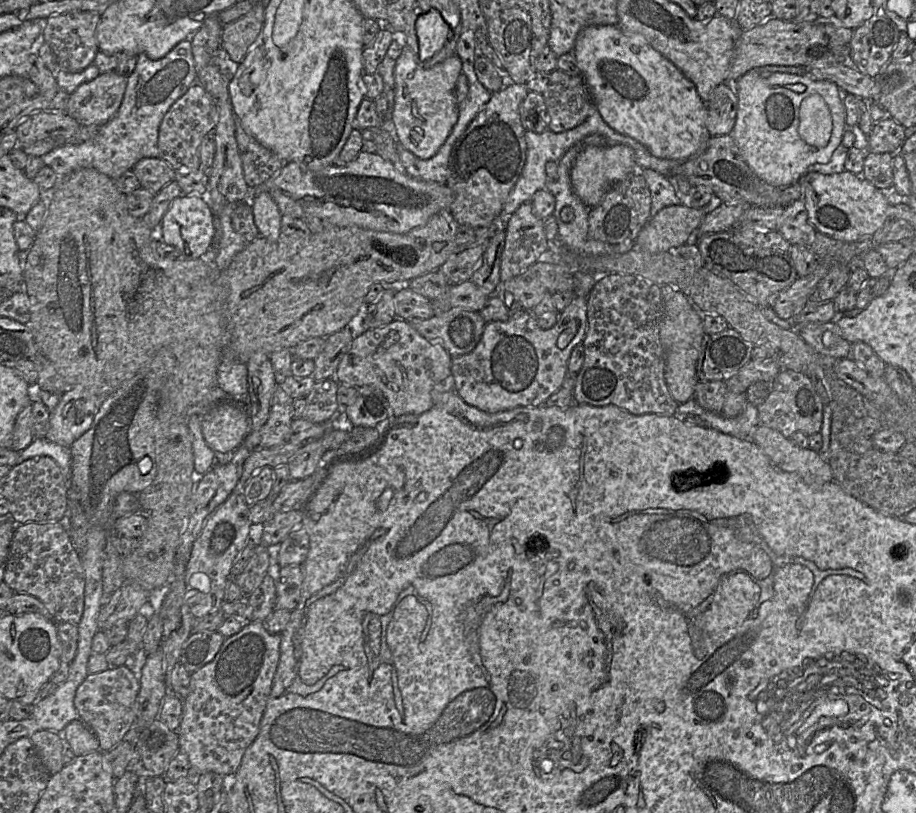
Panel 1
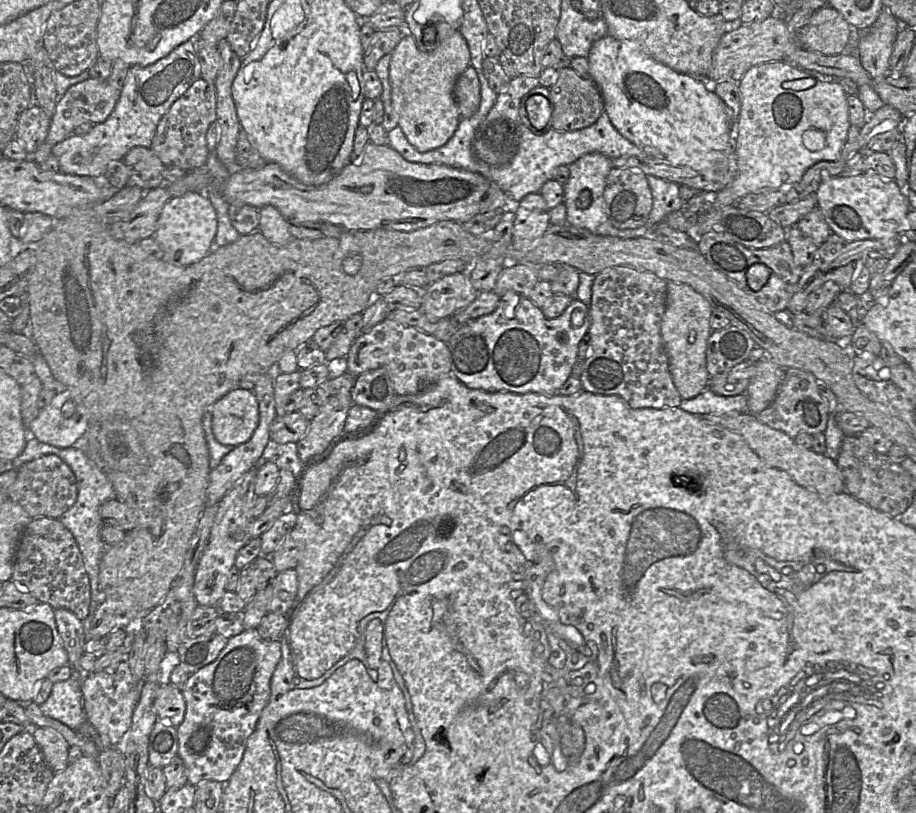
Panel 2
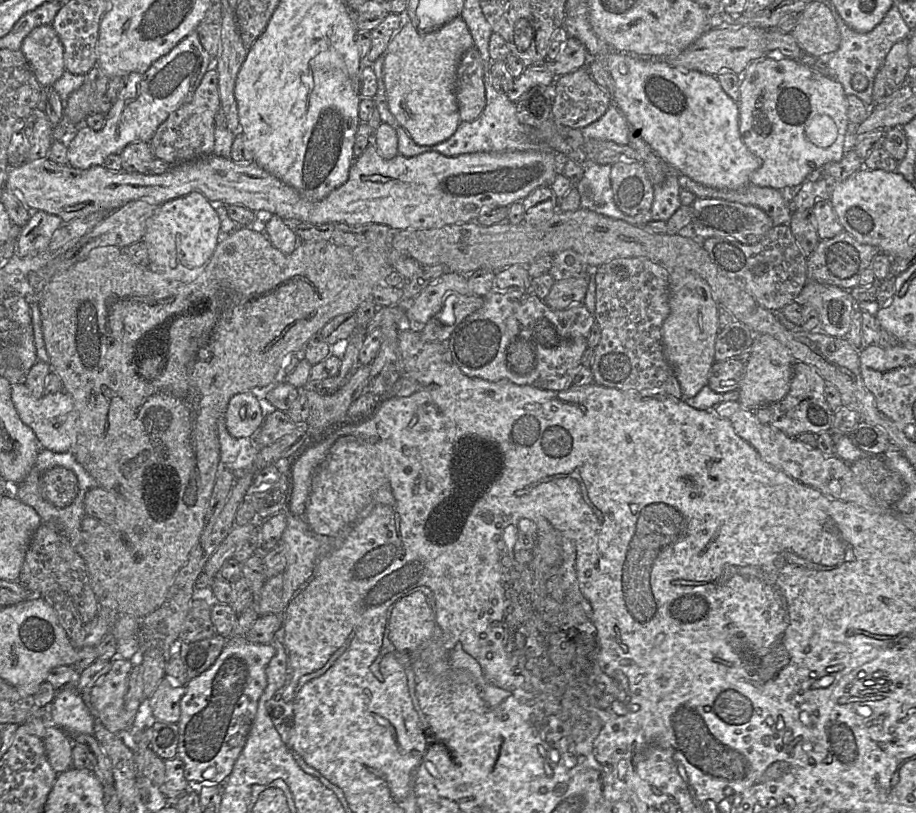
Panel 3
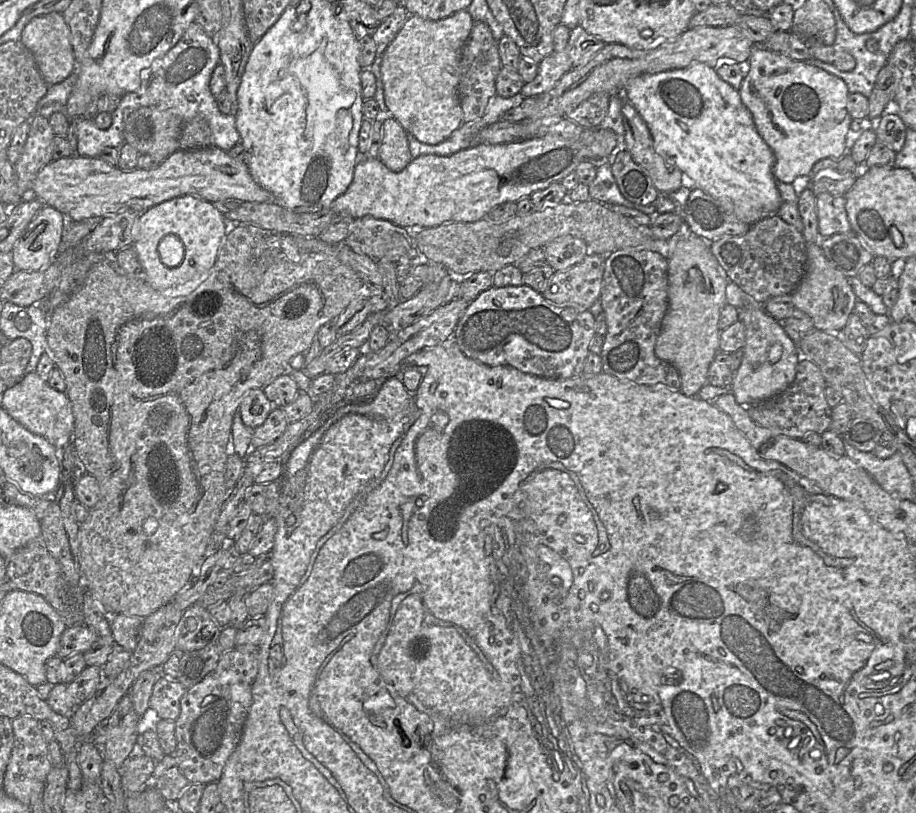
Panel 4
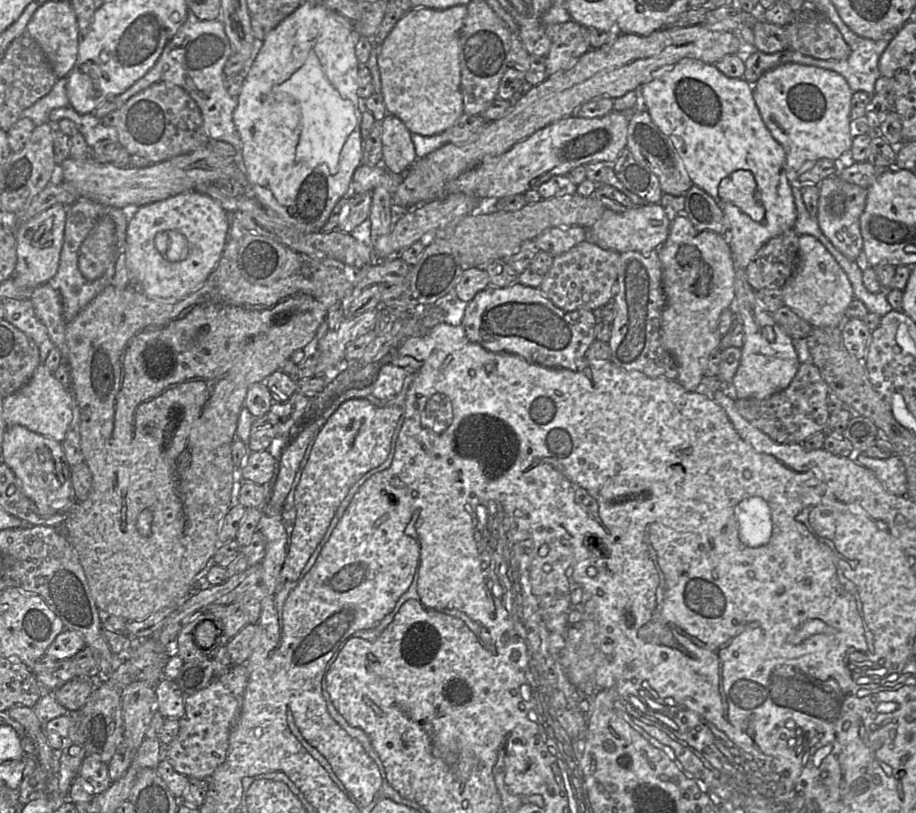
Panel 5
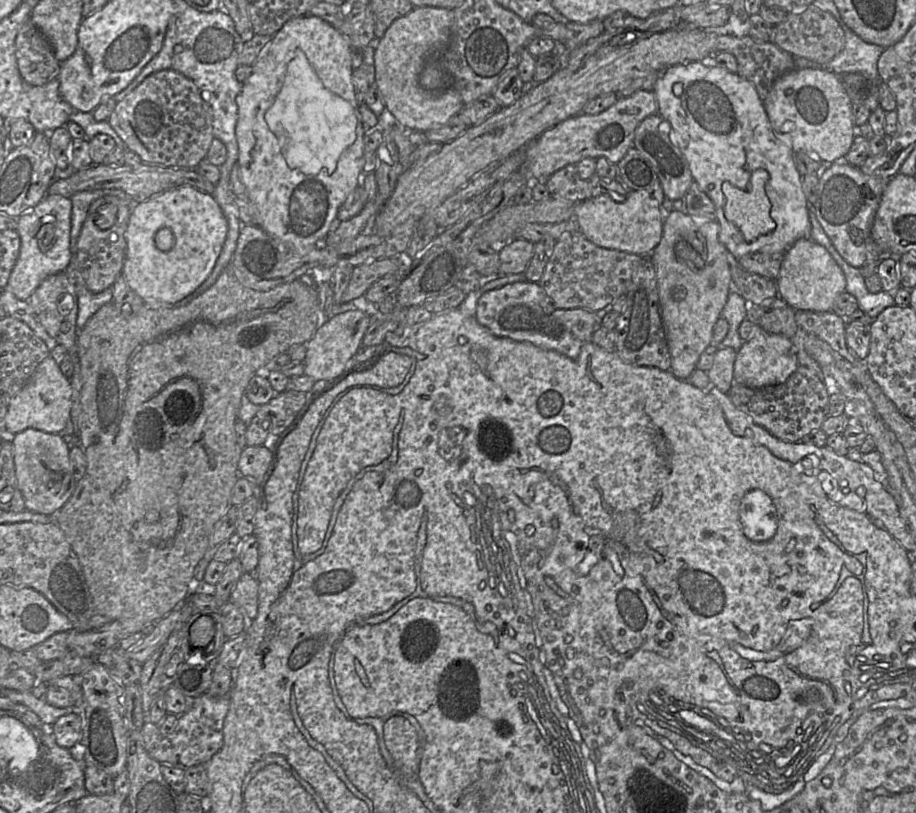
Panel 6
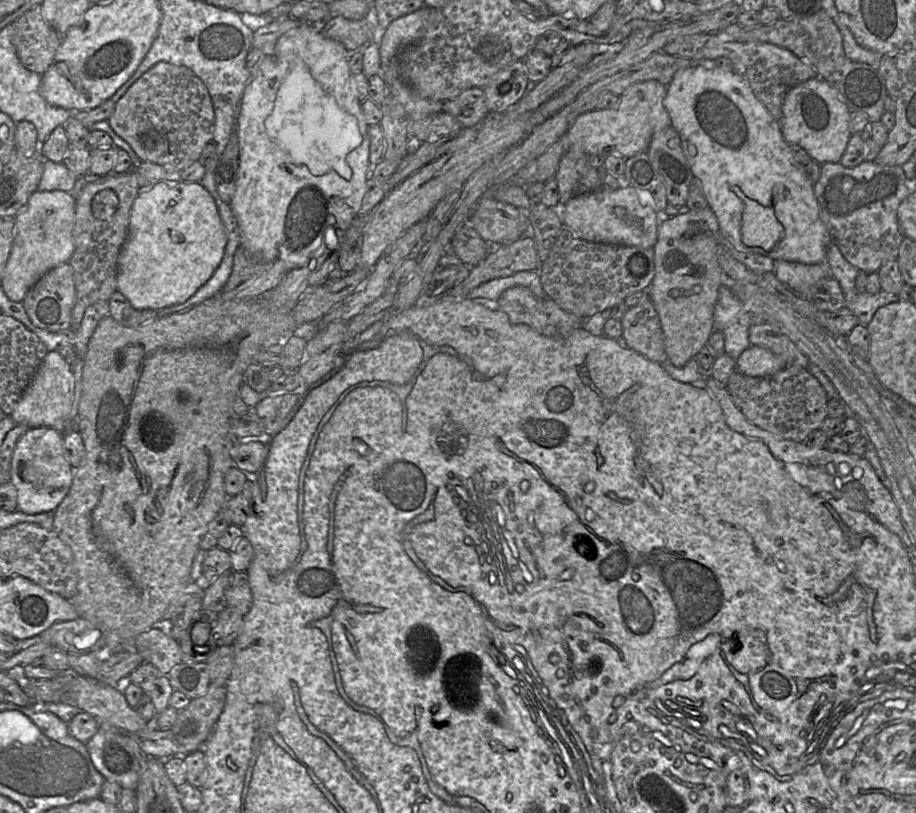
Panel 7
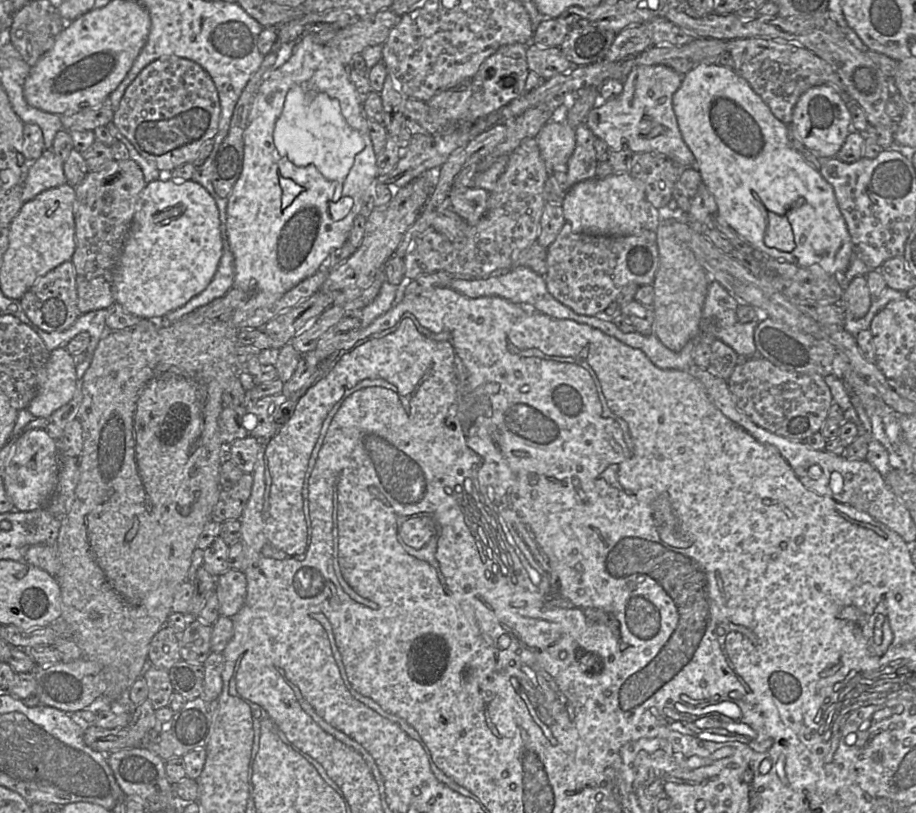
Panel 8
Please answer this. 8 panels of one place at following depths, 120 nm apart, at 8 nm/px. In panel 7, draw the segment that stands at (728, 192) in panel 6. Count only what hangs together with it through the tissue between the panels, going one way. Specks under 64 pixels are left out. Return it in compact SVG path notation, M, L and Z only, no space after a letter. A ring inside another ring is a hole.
M732 186L731 190L744 203L739 240L766 251L773 249L785 233L783 225L775 216L773 205L763 206L755 199L748 198L738 186Z

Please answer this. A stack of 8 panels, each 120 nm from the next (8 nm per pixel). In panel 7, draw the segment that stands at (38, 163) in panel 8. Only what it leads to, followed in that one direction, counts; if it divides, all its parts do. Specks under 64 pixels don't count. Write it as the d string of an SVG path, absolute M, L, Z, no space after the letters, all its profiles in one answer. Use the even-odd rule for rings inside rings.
M45 160L43 174L37 190L61 190L71 193L71 195L77 199L84 185L97 178L99 178L99 176L91 176L90 174L77 178L66 168L63 162L54 163L52 161Z

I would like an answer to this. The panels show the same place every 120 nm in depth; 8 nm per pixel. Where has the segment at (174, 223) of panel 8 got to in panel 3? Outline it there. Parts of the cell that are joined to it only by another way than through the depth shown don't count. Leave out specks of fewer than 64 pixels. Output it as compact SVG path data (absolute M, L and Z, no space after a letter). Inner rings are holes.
M191 192L156 206L154 214L146 222L142 240L147 247L149 268L182 283L196 280L205 270L222 238L219 216L214 207L215 204L199 192Z

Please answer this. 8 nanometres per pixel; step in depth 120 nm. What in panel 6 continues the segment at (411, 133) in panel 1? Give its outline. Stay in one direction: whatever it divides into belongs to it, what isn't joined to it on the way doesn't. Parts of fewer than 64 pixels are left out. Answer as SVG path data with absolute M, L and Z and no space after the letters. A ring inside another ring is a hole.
M432 6L414 7L408 14L395 19L384 35L375 43L375 84L380 90L385 106L386 115L394 123L408 132L426 131L443 126L448 120L458 115L464 106L461 95L454 89L444 89L430 92L420 84L420 74L434 53L444 47L451 35L454 22L453 10Z

